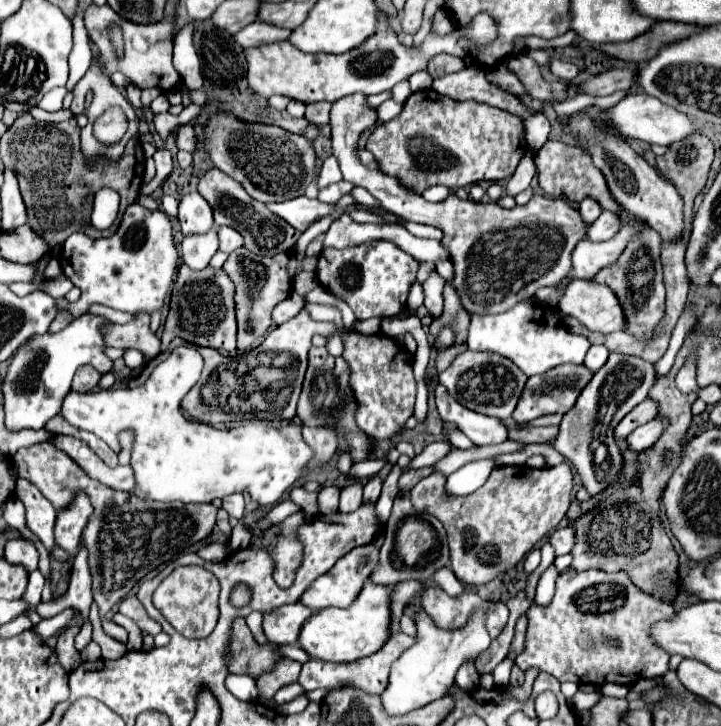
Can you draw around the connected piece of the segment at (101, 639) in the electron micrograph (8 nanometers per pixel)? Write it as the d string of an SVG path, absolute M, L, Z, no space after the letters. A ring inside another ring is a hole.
M92 605L90 621L92 621L93 626L92 640L99 644L102 658L115 660L122 657L128 651L124 643L120 643L120 641L116 641L116 639L106 635L102 625L100 625L100 615L96 605Z

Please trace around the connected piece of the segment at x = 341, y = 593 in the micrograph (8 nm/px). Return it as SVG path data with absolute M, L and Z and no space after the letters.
M368 543L368 545L352 549L350 553L346 553L344 557L340 557L336 561L336 565L328 573L320 575L304 591L304 595L300 597L300 603L306 605L312 611L320 611L320 609L326 609L326 607L348 607L358 597L358 593L362 591L364 583L368 581L370 573L374 571L376 563L378 563L378 547L374 543Z

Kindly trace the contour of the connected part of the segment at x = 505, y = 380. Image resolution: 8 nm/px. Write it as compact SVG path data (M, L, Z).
M466 351L458 355L452 361L452 365L438 375L438 383L444 385L446 391L464 407L498 419L512 417L512 411L520 399L526 379L528 377L520 373L520 369L516 369L516 365L506 357L496 353L478 353L478 351Z

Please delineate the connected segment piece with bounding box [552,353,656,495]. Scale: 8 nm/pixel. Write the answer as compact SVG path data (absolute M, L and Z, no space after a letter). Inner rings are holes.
M610 353L608 363L594 373L592 381L580 393L576 405L562 417L560 433L554 439L552 447L576 467L582 485L590 495L598 495L600 491L604 491L620 473L622 455L614 441L612 431L632 407L636 407L648 397L648 391L652 389L654 383L656 383L656 369L652 363L640 357ZM596 449L606 449L606 457L602 461L596 459Z

